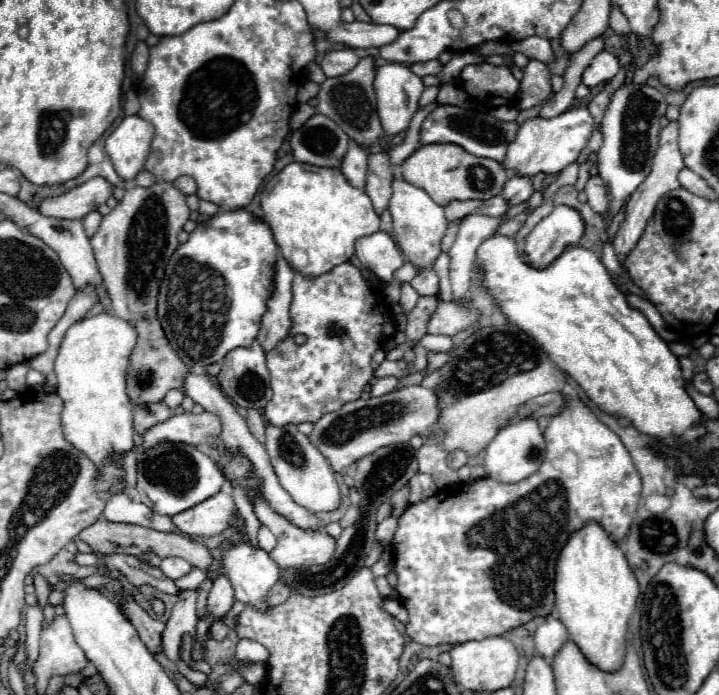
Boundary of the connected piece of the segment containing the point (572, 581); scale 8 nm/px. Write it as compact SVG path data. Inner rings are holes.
M587 523L583 529L575 531L567 545L563 547L557 569L555 569L555 607L559 621L567 627L571 641L583 651L589 663L595 663L599 671L617 671L623 665L625 655L625 639L627 639L627 625L635 611L637 597L639 597L639 583L629 569L629 563L619 549L617 543L609 539L609 535L597 523Z

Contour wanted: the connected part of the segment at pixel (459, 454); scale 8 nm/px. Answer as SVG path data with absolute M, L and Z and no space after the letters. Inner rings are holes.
M451 451L451 455L447 455L447 465L453 469L467 465L467 461L469 461L469 455L465 451Z

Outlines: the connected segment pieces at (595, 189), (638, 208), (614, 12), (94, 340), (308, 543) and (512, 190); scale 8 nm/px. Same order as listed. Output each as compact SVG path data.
M599 175L589 177L587 185L585 185L585 193L587 193L587 203L591 205L591 209L595 213L599 213L601 217L609 217L609 199L607 199L607 189L605 183Z
M669 121L669 125L661 131L661 135L659 135L659 147L657 147L651 171L649 171L647 179L639 185L639 189L635 191L635 195L631 195L631 199L625 205L625 219L623 219L619 231L617 231L615 239L613 239L615 255L623 255L625 257L629 251L633 251L633 247L637 245L639 237L643 235L643 231L647 227L647 221L653 215L653 209L655 209L659 197L663 197L671 189L679 189L681 187L681 183L677 179L677 173L679 173L679 169L683 169L683 155L681 155L679 147L677 147L677 133L679 133L679 127L677 127L675 121Z
M613 7L613 9L611 9L609 27L613 29L613 33L615 33L615 35L623 35L623 37L627 37L627 35L631 33L629 23L627 23L627 19L625 19L625 15L623 15L623 13L621 13L617 7Z
M95 313L69 327L59 347L59 355L55 359L55 373L59 381L57 395L65 403L61 413L65 439L73 443L79 451L83 451L99 467L105 463L109 453L125 453L133 449L133 437L135 437L133 405L125 389L127 389L129 355L135 349L135 343L137 343L137 331L133 323L121 321L113 313Z
M249 491L249 501L253 505L253 511L257 515L257 519L269 527L273 531L273 535L277 537L277 547L269 553L271 559L275 559L275 563L279 565L279 569L299 569L299 567L313 567L313 565L323 565L333 557L335 551L335 539L329 537L325 531L323 533L313 533L313 531L303 531L295 525L291 525L289 521L285 521L281 515L277 515L275 511L271 511L269 503L263 501L255 491Z
M515 175L511 177L507 183L505 183L505 189L503 189L503 197L511 203L511 205L517 205L521 201L527 201L531 195L533 195L533 181L531 177L527 175Z

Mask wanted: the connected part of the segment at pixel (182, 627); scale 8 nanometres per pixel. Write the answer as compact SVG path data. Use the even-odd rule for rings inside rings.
M187 589L179 593L179 601L171 609L167 629L163 633L163 653L171 661L179 659L181 637L185 633L193 633L193 629L197 627L199 619L195 615L195 603L197 603L197 589Z

